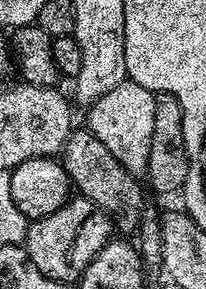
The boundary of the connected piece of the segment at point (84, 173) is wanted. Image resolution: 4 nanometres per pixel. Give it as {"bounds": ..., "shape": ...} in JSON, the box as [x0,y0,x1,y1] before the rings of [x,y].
{"bounds":[62,127,146,231],"shape":[[[80,127],[80,130],[77,128],[70,133],[63,147],[62,164],[75,192],[93,201],[97,207],[113,218],[117,230],[132,231],[137,228],[140,213],[146,206],[145,190],[141,182],[134,175],[130,175],[130,171],[126,171],[126,167],[122,167],[122,163],[118,163],[114,155],[110,155],[110,151],[106,151],[106,146],[98,143],[98,139],[89,133],[87,128]]]}

